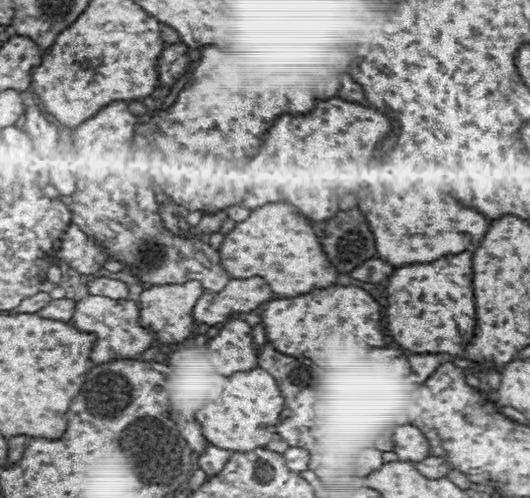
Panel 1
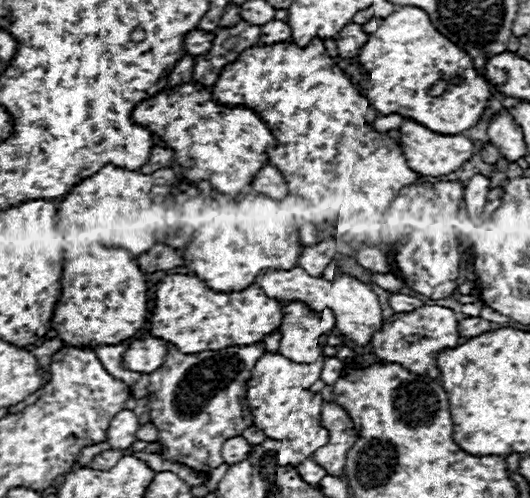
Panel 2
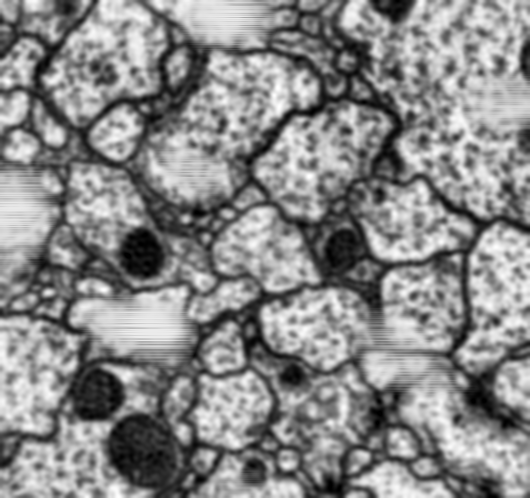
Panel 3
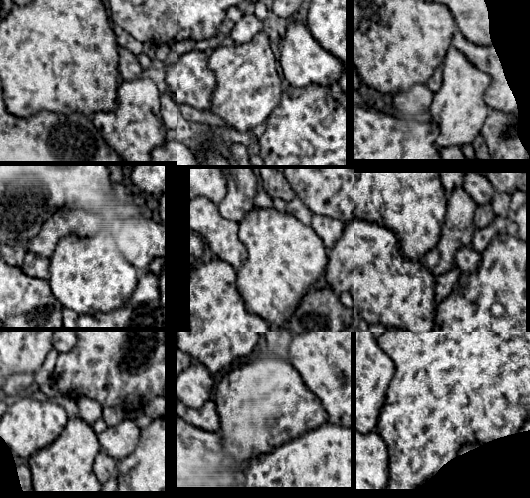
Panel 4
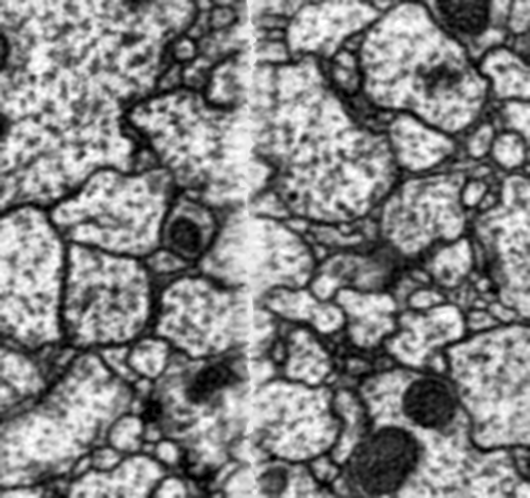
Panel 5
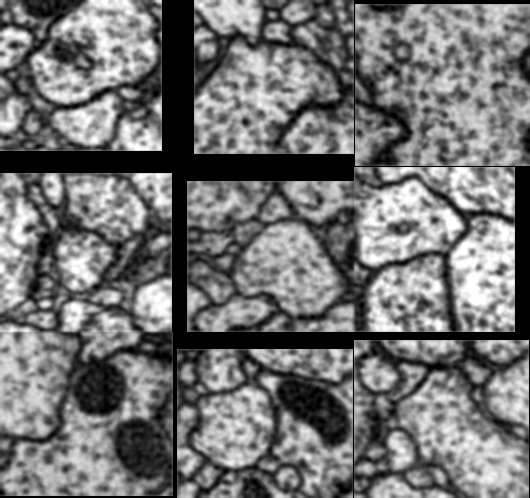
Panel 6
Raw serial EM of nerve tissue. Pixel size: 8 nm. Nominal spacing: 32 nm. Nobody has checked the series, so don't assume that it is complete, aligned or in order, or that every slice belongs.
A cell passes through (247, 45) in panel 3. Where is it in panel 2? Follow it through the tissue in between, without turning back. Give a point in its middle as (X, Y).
(274, 32)

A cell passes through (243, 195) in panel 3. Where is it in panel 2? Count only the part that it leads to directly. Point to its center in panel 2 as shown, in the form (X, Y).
(269, 182)

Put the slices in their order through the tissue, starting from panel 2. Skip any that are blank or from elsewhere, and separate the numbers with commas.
2, 6, 4, 5, 1, 3

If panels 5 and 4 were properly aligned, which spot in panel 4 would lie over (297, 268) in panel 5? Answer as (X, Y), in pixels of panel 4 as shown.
(258, 224)

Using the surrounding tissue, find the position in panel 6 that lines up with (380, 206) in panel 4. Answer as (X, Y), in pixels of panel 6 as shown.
(279, 108)

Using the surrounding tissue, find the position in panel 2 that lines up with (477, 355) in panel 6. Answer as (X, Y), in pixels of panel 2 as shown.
(45, 336)

